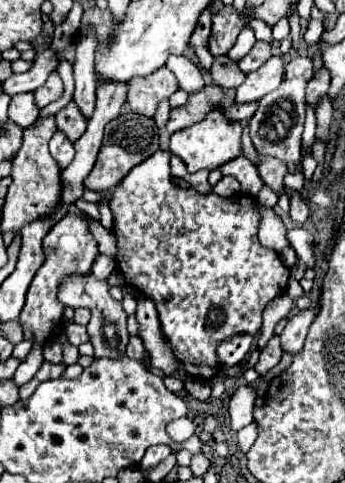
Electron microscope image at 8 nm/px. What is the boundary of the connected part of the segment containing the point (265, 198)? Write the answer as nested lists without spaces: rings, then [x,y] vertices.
[[[266,185],[263,186],[257,195],[257,201],[267,207],[274,207],[278,202],[278,195]]]

